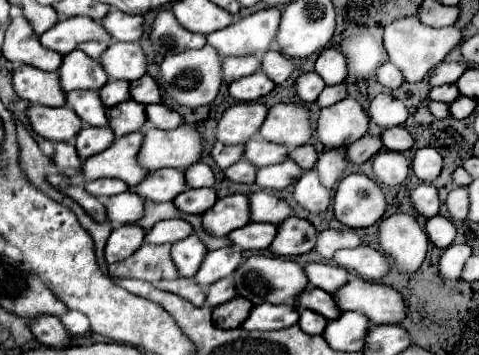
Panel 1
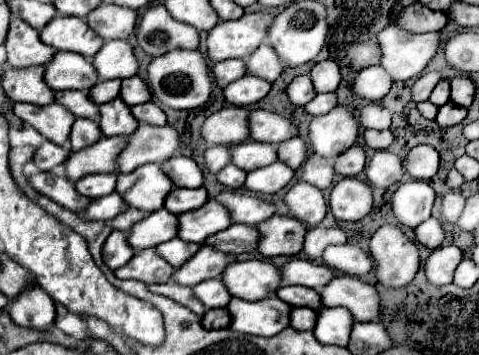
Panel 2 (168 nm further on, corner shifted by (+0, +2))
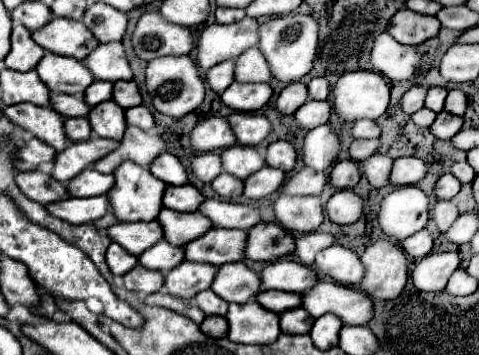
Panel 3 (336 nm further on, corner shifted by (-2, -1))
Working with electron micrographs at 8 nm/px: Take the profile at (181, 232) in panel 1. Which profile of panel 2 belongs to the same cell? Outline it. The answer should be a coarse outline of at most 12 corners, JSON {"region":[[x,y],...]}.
{"region":[[164,207],[134,223],[130,247],[156,247],[178,233],[178,219]]}

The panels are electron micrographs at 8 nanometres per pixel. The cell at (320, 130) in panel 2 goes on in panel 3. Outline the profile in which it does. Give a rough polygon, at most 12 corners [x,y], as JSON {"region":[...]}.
{"region":[[330,124],[304,138],[304,164],[328,170],[340,152]]}

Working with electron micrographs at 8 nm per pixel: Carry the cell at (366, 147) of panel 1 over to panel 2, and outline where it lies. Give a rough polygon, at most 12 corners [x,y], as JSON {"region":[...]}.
{"region":[[354,145],[336,157],[342,177],[356,177],[366,163],[364,149]]}

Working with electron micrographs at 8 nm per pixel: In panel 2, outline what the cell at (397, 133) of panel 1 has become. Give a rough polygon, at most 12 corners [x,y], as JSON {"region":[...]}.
{"region":[[390,129],[364,131],[364,143],[370,149],[386,149],[394,141]]}

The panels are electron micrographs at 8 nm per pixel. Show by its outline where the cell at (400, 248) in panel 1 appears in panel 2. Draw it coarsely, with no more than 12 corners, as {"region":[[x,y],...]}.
{"region":[[398,225],[372,235],[378,283],[398,289],[420,267],[416,243]]}

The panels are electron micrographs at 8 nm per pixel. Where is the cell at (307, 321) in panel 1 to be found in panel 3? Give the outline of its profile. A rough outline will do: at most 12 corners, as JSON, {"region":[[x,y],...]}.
{"region":[[302,308],[280,316],[286,334],[308,334],[314,318]]}

